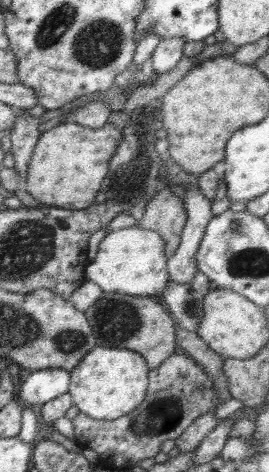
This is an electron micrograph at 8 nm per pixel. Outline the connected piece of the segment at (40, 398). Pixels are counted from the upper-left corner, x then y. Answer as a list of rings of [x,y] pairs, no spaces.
[[[52,367],[40,371],[27,372],[26,379],[18,389],[16,400],[27,407],[44,404],[69,391],[70,371]]]

